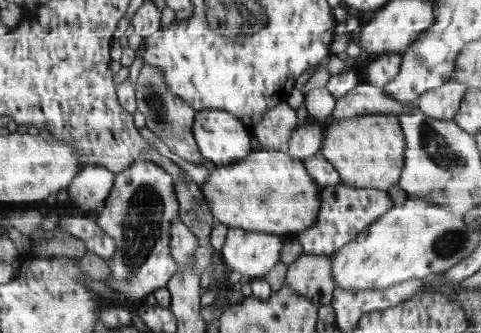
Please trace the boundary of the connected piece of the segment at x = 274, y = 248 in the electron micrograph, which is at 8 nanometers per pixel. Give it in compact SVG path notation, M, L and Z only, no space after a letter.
M230 228L220 252L230 271L263 279L282 261L284 240L282 235Z

